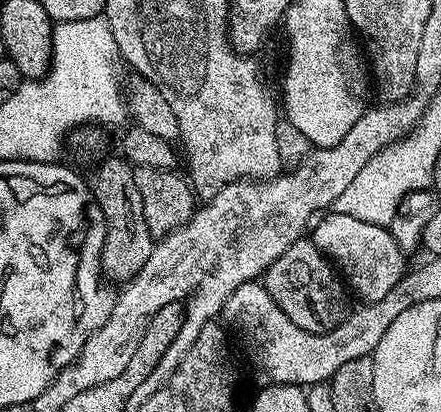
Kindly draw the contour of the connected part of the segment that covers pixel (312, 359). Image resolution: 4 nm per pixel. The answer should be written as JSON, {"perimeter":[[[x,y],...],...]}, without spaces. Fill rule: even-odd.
{"perimeter":[[[254,280],[244,282],[228,297],[222,315],[243,334],[258,387],[287,383],[303,388],[322,385],[333,378],[340,365],[361,356],[371,356],[379,346],[383,333],[402,313],[396,286],[379,301],[362,303],[358,307],[352,309],[331,332],[307,332],[275,304],[260,281]]]}

